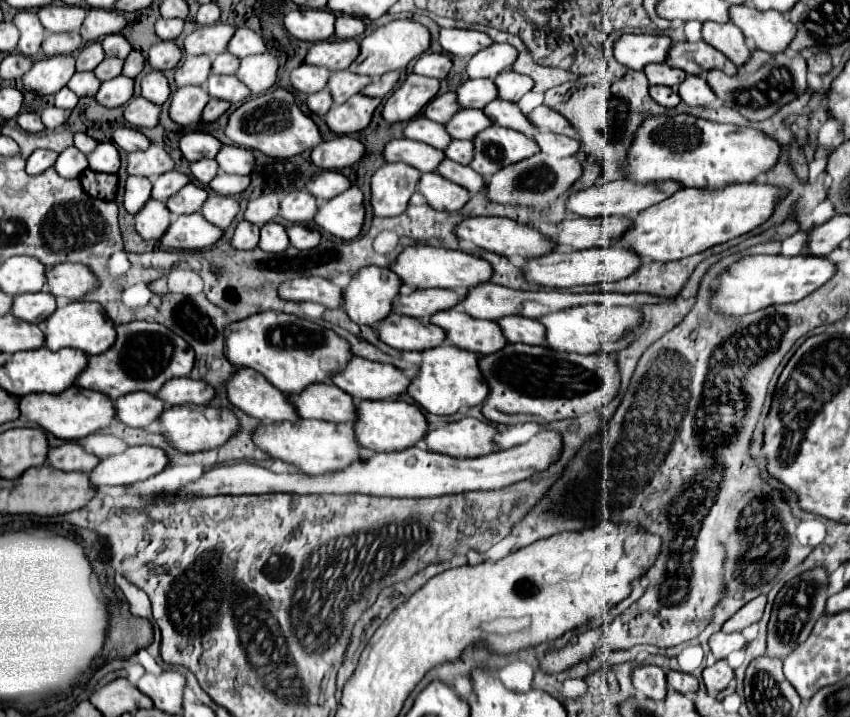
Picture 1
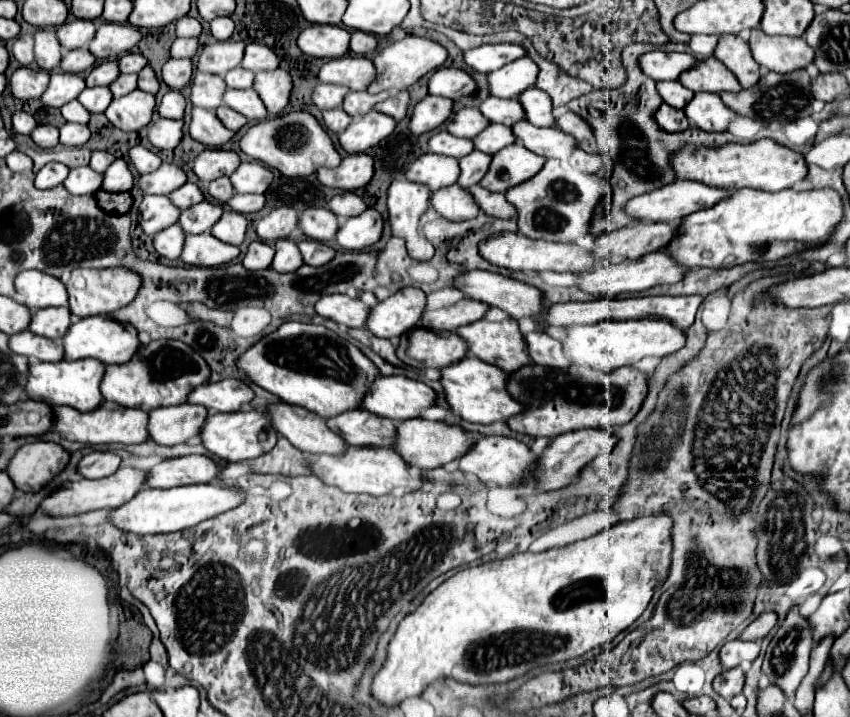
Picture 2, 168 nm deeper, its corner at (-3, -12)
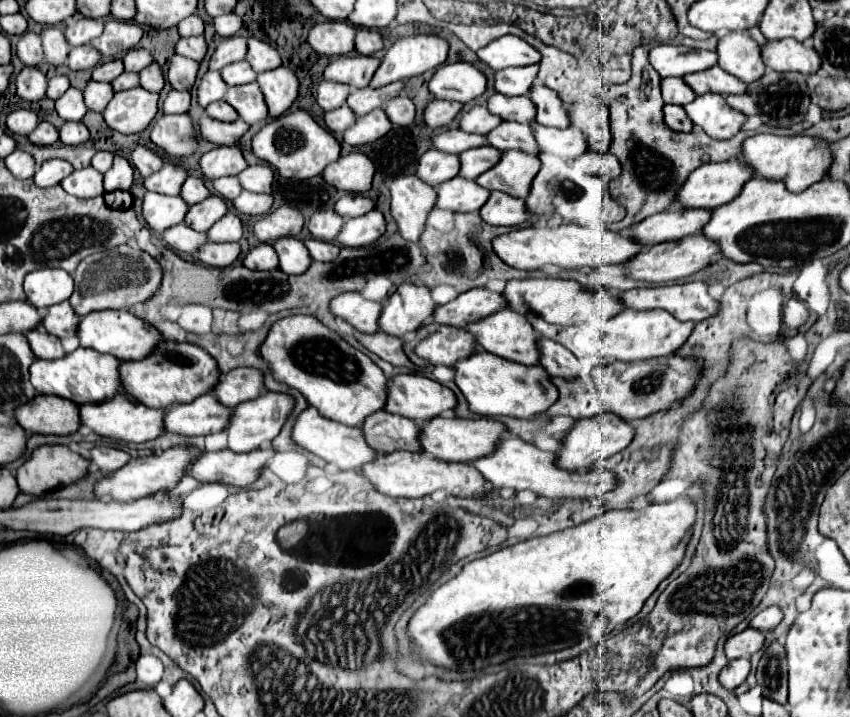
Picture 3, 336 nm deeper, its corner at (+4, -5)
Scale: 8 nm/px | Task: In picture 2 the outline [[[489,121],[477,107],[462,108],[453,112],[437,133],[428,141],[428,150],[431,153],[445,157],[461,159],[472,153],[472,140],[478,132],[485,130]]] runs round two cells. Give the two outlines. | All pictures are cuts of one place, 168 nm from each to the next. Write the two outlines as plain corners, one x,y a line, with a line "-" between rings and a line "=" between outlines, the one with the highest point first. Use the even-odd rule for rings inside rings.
469,107
453,112
442,127
454,137
471,140
478,136
478,132
485,130
486,126
489,126
489,121
482,112
477,107
=
442,127
430,137
428,150
431,153
454,157
457,160
464,157
464,155
471,154
472,150
474,150
474,144
470,139
454,137

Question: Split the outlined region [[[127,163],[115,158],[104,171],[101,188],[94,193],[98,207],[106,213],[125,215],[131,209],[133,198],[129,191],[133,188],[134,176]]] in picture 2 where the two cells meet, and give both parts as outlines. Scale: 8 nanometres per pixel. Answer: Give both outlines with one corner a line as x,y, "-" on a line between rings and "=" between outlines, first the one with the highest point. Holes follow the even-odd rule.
115,158
103,174
101,188
111,193
129,192
133,188
134,176
130,172
128,161
=
100,188
93,197
96,198
98,207
101,207
102,211
113,215
128,214
133,203
130,192
111,193

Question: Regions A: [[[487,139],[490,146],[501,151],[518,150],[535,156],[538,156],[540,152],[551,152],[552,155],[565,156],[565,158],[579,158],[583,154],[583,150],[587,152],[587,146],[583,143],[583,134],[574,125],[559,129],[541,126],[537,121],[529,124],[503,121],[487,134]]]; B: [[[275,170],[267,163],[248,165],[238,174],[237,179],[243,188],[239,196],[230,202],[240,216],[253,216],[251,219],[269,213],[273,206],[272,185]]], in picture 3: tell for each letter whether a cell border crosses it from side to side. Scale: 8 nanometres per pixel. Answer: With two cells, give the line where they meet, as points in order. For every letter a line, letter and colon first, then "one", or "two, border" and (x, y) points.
A: two, border (532, 123), (531, 130), (540, 151)
B: two, border (243, 190), (246, 189), (271, 195)

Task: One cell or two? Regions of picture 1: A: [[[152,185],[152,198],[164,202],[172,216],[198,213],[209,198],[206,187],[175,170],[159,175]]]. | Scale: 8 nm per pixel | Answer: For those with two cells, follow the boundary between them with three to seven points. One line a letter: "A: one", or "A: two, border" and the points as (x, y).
A: two, border (192, 181), (177, 190), (164, 202)

